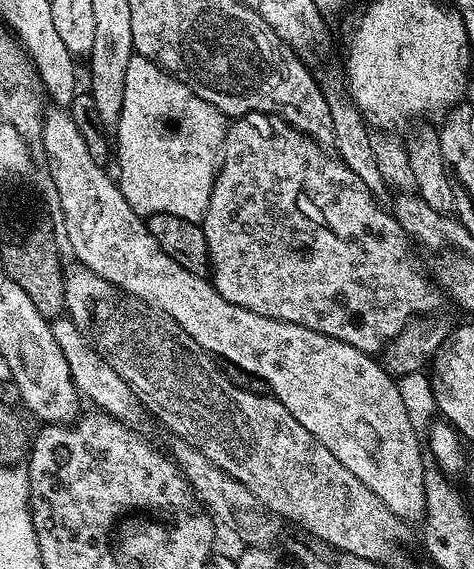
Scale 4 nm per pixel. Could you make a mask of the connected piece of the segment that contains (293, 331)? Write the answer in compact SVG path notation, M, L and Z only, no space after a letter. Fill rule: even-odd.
M50 107L45 110L42 118L42 153L50 168L47 169L48 175L60 199L64 227L68 227L68 240L72 242L73 260L77 264L88 267L128 295L176 319L176 323L180 323L180 327L184 327L184 331L188 331L188 335L192 335L192 339L196 339L196 343L200 343L200 347L215 358L223 362L231 361L236 368L267 381L270 384L269 392L316 440L324 443L324 447L328 447L328 451L332 451L332 455L336 455L336 459L340 459L340 463L344 463L344 467L348 467L348 471L352 471L352 475L356 475L356 479L360 479L360 483L364 483L372 495L376 495L407 523L423 520L426 511L424 471L427 468L422 462L424 445L421 440L418 442L419 430L414 429L412 419L408 419L397 380L371 354L361 353L343 341L325 337L308 327L265 317L228 303L228 299L220 296L206 277L192 275L192 271L184 271L176 259L168 259L168 255L160 251L160 243L152 239L145 220L132 211L132 207L128 207L118 189L117 180L111 174L109 177L107 170L92 159L88 143L84 143L84 135L80 135L80 130L76 128L76 123L72 123L65 108Z

